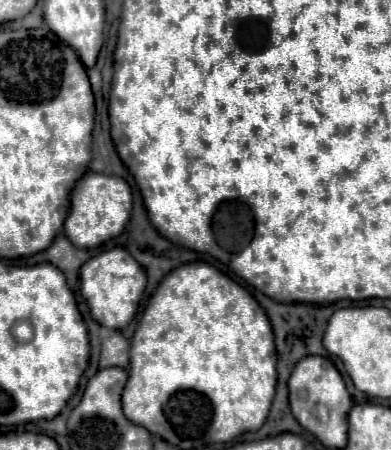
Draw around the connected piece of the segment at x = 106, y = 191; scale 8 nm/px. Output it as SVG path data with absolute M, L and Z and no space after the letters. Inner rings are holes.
M86 172L72 190L72 208L64 222L64 232L74 246L96 248L124 232L132 210L130 184L120 176Z

